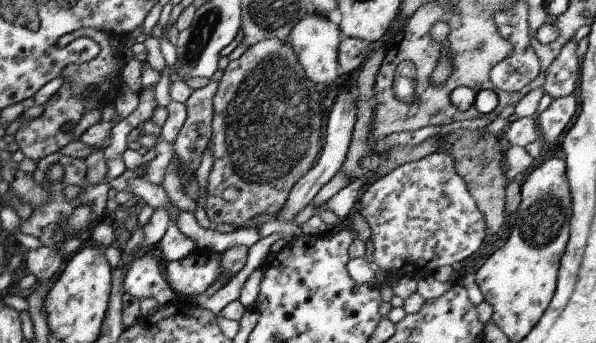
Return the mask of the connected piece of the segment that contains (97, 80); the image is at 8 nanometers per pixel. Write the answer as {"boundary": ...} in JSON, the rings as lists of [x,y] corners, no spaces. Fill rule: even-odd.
{"boundary":[[[80,28],[76,31],[70,32],[69,34],[63,35],[57,43],[57,47],[65,48],[72,41],[79,39],[81,37],[91,38],[93,41],[97,42],[101,46],[101,52],[97,55],[96,59],[89,61],[89,63],[82,65],[65,65],[64,72],[61,73],[61,81],[65,81],[61,85],[60,92],[56,93],[56,96],[52,96],[44,105],[43,114],[37,118],[25,122],[23,126],[17,131],[16,142],[19,146],[19,156],[26,156],[31,159],[41,160],[48,157],[50,154],[58,152],[62,147],[66,146],[68,142],[71,141],[73,135],[73,129],[77,123],[79,123],[83,113],[89,110],[99,110],[108,111],[110,106],[118,98],[119,90],[122,87],[122,71],[125,67],[125,62],[121,55],[121,50],[117,51],[115,45],[112,45],[112,35],[107,35],[105,32],[101,32],[90,28]],[[70,122],[72,129],[67,133],[61,130],[63,124]]]}

